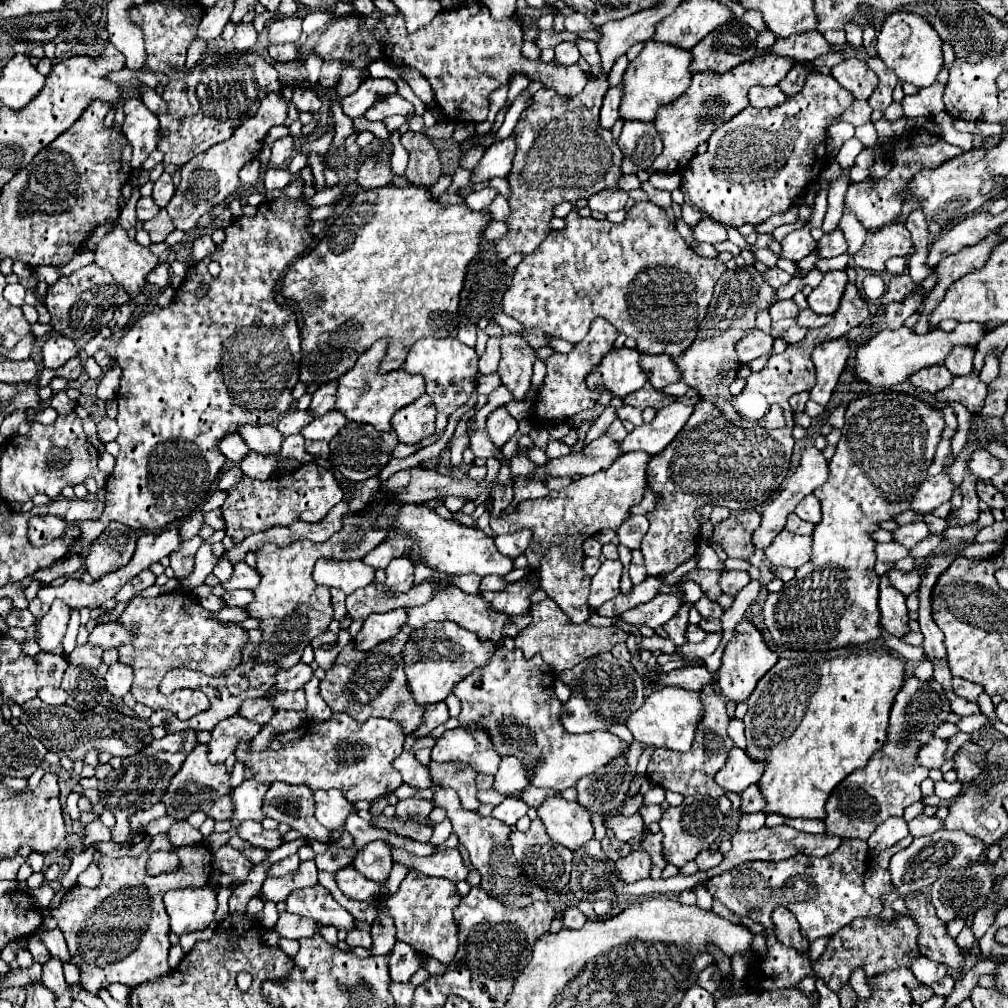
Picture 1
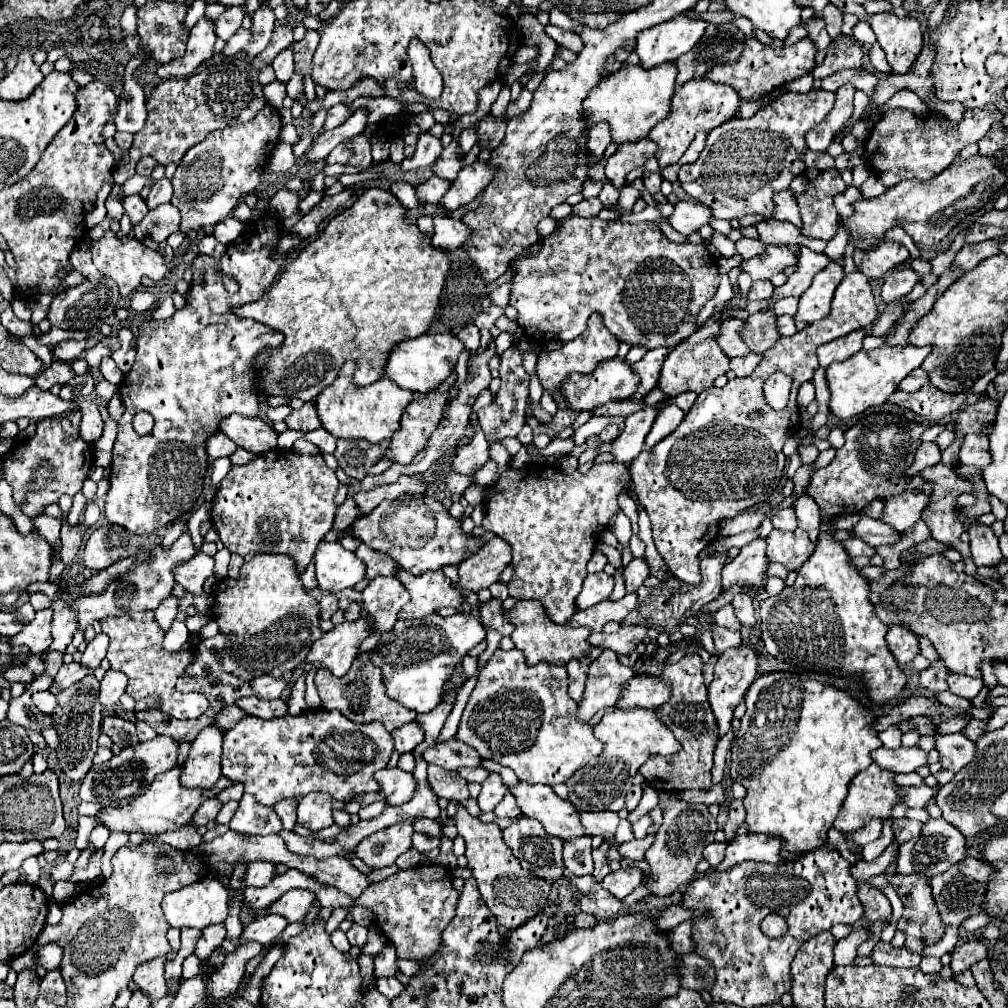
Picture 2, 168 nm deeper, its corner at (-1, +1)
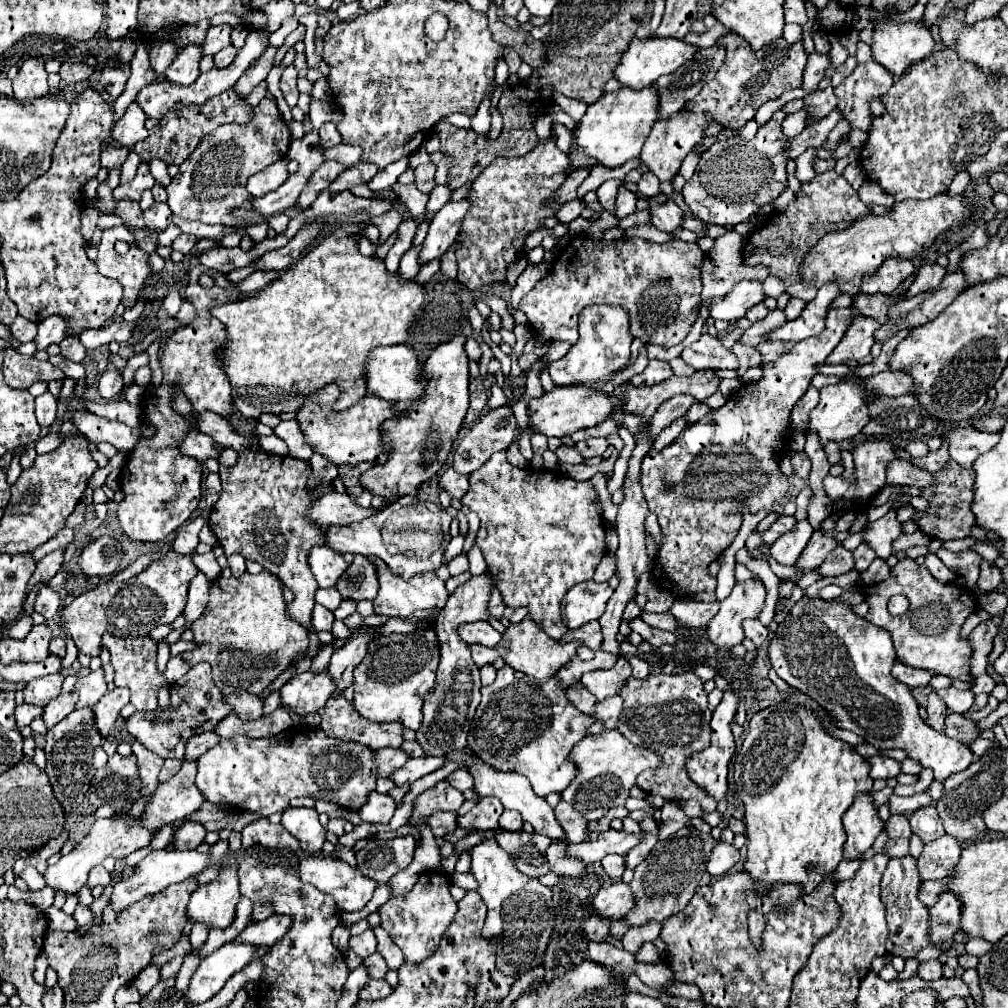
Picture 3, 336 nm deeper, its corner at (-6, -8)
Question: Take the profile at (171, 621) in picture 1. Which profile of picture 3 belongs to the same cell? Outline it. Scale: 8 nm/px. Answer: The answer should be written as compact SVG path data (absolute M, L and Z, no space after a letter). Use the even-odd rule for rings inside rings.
M113 634L103 636L103 646L111 654L111 664L115 668L115 686L123 686L131 690L131 704L139 712L151 712L157 708L155 692L167 684L165 676L157 672L155 658L157 658L157 642L149 636L143 638L115 638Z

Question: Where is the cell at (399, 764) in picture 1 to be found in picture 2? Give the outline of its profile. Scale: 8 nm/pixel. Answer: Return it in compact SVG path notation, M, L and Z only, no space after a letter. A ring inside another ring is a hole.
M386 767L386 769L380 769L374 775L376 775L376 781L382 783L382 791L386 793L386 801L390 805L406 803L416 793L414 773L402 771L400 767Z

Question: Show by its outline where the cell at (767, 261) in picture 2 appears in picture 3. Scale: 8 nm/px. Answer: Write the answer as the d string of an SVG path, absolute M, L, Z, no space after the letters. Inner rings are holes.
M741 280L727 296L711 298L707 308L713 320L739 320L759 302L763 302L763 282Z

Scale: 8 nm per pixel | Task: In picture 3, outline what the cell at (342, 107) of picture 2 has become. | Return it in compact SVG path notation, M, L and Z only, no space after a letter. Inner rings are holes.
M325 122L325 124L319 128L319 144L321 144L323 148L331 148L331 146L341 144L341 134L337 132L337 128L335 128L333 122Z

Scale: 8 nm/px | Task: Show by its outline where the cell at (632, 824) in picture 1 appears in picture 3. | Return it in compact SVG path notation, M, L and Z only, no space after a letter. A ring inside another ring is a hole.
M561 800L555 806L555 818L561 824L561 828L565 830L569 844L579 844L587 840L587 834L589 834L587 820L575 808L571 808L565 800Z

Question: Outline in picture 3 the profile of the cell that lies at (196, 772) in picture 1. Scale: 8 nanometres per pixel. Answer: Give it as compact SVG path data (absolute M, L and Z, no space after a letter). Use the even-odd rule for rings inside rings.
M121 816L121 818L105 818L105 820L95 820L95 824L91 826L91 832L81 840L81 844L75 846L75 850L71 854L61 856L61 860L55 866L49 866L45 870L45 882L49 888L53 890L61 890L67 894L77 894L83 884L87 882L87 874L93 866L101 864L105 858L113 856L113 858L125 858L127 854L149 846L151 838L155 834L151 834L149 830L143 830L143 826L139 826L139 820L129 822L129 816Z

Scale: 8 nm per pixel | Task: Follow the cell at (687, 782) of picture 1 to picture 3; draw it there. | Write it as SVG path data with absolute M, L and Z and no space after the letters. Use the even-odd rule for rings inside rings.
M649 674L645 680L635 680L627 678L619 690L619 696L623 698L623 712L617 722L617 730L629 740L635 742L637 746L645 746L653 752L657 752L663 762L655 770L645 770L637 778L637 786L647 792L647 794L659 794L665 800L689 800L695 798L701 802L703 812L713 812L717 808L717 802L707 798L703 790L693 786L693 782L687 778L687 772L683 770L683 762L693 754L703 748L707 748L709 742L709 720L711 720L711 710L707 708L707 694L703 692L703 682L695 678L695 674Z

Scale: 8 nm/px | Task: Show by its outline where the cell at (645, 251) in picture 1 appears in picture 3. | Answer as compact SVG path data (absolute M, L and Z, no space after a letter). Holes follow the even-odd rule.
M587 236L573 238L557 256L553 264L553 272L549 272L543 280L535 284L531 292L527 292L519 304L519 310L527 314L527 320L535 332L535 336L545 338L547 342L567 340L575 344L579 340L577 334L577 316L589 304L619 304L629 310L631 318L631 334L645 344L661 344L675 346L685 340L693 322L697 320L697 304L701 302L701 262L703 252L693 242L669 240L665 244L645 242L639 238L619 238L619 240L591 240Z

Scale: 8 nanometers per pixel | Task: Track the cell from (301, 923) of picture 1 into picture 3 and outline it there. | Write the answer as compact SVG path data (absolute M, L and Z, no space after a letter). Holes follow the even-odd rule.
M223 944L217 952L203 958L189 980L189 988L185 992L187 1006L211 1000L233 974L249 964L257 950L259 948L245 944Z

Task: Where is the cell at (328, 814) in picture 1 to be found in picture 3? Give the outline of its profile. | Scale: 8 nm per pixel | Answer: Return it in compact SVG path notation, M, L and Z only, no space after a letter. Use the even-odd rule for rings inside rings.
M285 808L281 826L299 840L301 850L307 854L321 850L325 842L325 830L319 824L319 814L315 808Z

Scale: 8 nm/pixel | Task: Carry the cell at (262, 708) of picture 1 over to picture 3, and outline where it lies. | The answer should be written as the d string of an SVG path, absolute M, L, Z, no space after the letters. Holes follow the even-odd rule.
M203 732L203 734L197 734L193 738L187 740L187 746L185 746L185 754L183 758L185 760L197 760L201 754L205 754L205 750L211 750L211 746L215 746L215 742L219 742L221 738L213 732Z

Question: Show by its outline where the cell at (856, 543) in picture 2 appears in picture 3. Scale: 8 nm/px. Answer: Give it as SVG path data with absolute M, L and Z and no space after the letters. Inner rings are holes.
M837 546L827 554L823 564L817 568L817 574L823 578L831 578L831 576L845 574L849 570L853 570L853 554L843 546Z

